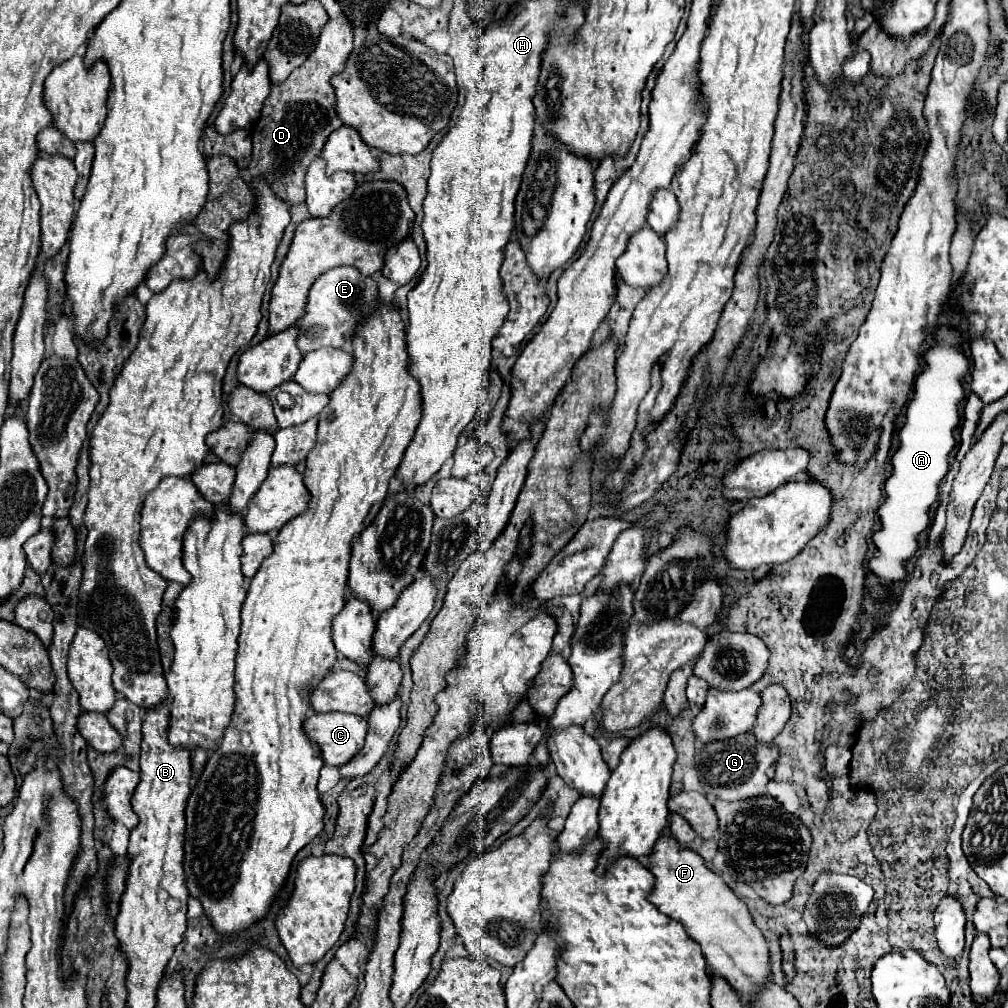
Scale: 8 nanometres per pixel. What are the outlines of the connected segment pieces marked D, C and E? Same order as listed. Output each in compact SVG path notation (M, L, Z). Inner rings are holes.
M343 15L329 19L329 23L321 29L317 47L307 61L297 67L287 81L271 87L271 93L261 109L261 117L253 127L253 161L247 167L249 183L261 177L285 203L305 203L305 171L313 159L321 157L325 139L343 125L335 111L337 97L331 77L337 75L337 71L345 71L351 51L353 29L349 21Z
M311 713L303 729L321 747L325 765L341 767L361 751L369 723L349 713Z
M335 267L323 273L317 283L313 283L309 291L309 307L307 315L301 317L299 327L299 349L303 353L315 351L319 347L335 347L351 351L353 333L357 331L359 323L369 319L379 305L379 283L371 277L361 275L355 267Z

